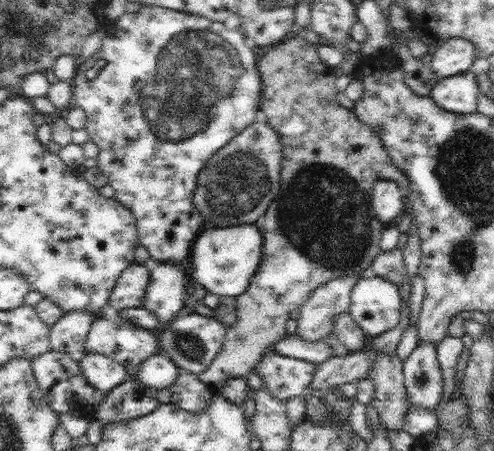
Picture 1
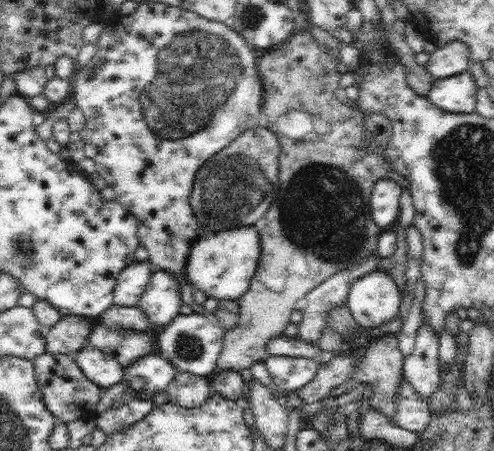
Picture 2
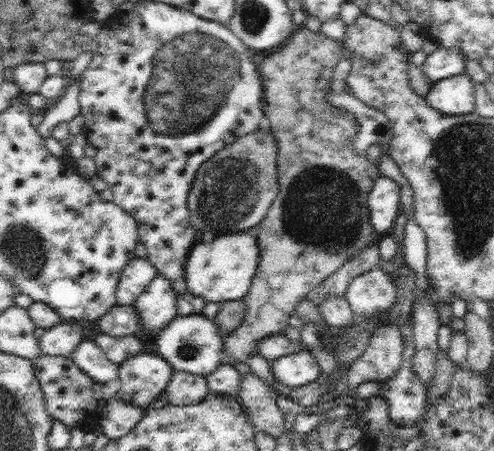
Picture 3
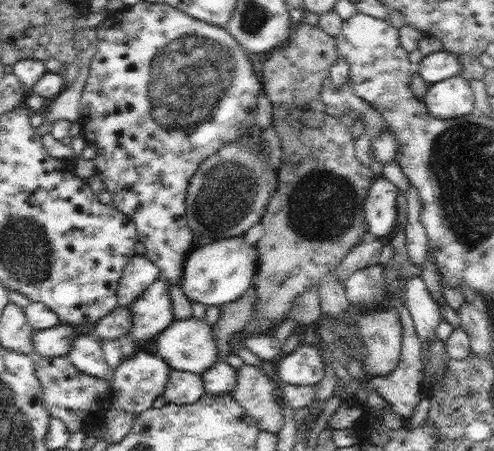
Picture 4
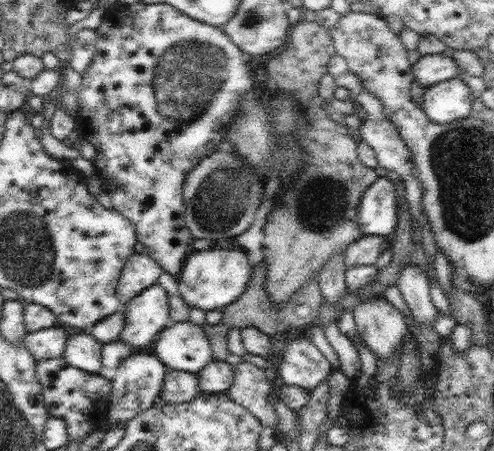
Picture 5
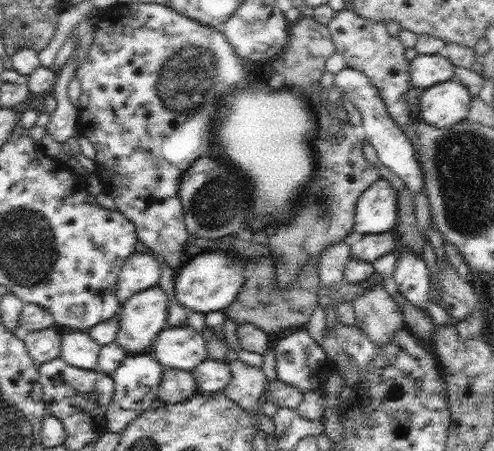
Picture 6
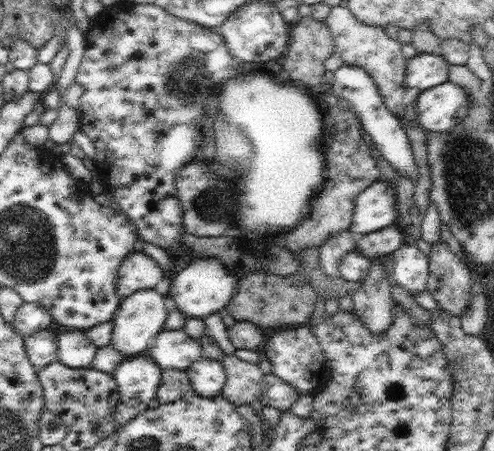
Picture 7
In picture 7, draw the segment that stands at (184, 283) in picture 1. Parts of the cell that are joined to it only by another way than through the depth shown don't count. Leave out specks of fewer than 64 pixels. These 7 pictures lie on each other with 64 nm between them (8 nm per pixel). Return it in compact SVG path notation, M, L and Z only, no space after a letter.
M141 290L141 292L133 292L131 296L127 296L111 318L113 332L111 332L111 342L107 346L111 346L115 352L119 352L123 356L123 360L135 358L139 352L145 352L149 346L153 346L159 332L163 330L163 322L167 318L163 300L165 300L165 296L157 294L155 290Z

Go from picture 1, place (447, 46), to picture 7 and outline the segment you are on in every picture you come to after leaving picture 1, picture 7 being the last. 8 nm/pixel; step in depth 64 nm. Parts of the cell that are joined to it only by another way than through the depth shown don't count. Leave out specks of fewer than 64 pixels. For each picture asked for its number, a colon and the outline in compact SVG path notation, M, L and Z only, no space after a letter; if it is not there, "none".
2: M451 42L429 54L425 70L435 80L445 80L445 78L457 76L461 72L467 72L469 62L471 60L467 56L467 48L461 42Z
3: M437 48L435 52L431 52L425 58L425 62L419 68L423 70L423 74L433 84L437 80L445 80L445 78L459 76L461 72L465 72L465 60L461 56L463 54L457 48L451 48L451 50Z
4: M445 50L423 56L423 60L417 62L417 66L413 70L415 70L415 74L419 74L423 78L423 82L427 86L437 84L441 80L449 80L449 78L453 78L457 74L463 74L461 62L453 54L449 54Z
5: M427 54L421 56L413 66L411 66L413 82L417 82L423 88L429 88L433 84L453 80L459 74L459 66L449 58L449 54Z
6: M417 54L409 62L409 84L411 88L431 88L443 84L453 76L453 64L449 58L439 54Z
7: M415 54L407 60L403 86L409 92L423 92L427 88L435 88L443 82L447 82L447 62L439 54Z

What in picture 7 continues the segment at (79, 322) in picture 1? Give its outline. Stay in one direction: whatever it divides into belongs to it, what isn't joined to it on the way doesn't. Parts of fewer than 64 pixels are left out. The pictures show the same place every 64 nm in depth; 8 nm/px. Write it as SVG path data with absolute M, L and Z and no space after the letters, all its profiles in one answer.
M41 330L29 338L25 338L25 350L31 366L35 372L43 370L47 364L59 362L57 358L57 334L51 334L49 330Z

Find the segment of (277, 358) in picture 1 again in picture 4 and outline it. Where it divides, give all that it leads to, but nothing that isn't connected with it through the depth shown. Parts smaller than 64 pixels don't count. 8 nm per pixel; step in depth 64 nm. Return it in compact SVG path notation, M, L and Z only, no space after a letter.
M301 338L295 352L281 356L281 360L275 362L275 372L281 384L313 388L325 378L325 362L319 350L313 344L303 344Z

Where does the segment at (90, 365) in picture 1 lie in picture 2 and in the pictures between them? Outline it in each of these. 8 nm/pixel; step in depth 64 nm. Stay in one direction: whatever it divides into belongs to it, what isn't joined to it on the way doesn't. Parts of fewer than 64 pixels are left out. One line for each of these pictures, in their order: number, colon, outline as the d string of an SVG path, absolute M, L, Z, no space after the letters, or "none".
2: M85 344L77 352L75 362L81 372L99 388L111 388L123 378L123 366L115 362L115 358L103 354L99 348L93 348L91 344Z

